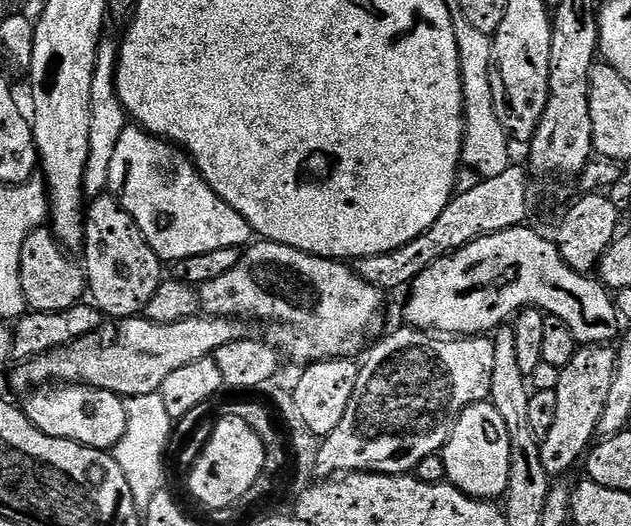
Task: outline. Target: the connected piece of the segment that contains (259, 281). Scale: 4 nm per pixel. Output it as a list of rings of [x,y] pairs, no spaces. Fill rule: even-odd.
[[[258,239],[242,249],[240,263],[236,263],[232,271],[220,275],[220,279],[212,279],[212,283],[201,285],[200,296],[202,309],[209,316],[239,319],[255,317],[258,321],[271,321],[275,325],[273,344],[285,356],[287,353],[292,360],[299,361],[299,366],[305,367],[313,361],[327,361],[333,357],[353,358],[361,354],[371,340],[370,332],[382,321],[384,293],[364,280],[357,268],[349,264],[328,257],[317,257],[284,243]]]

